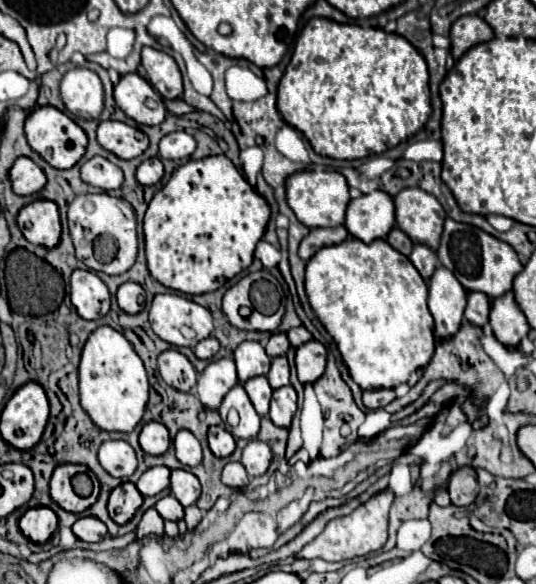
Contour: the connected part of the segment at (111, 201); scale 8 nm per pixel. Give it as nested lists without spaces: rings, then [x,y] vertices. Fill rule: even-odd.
[[[107,193],[77,195],[67,211],[69,231],[75,245],[75,255],[89,269],[107,275],[125,273],[137,259],[137,221],[135,211],[125,199],[111,197]]]

